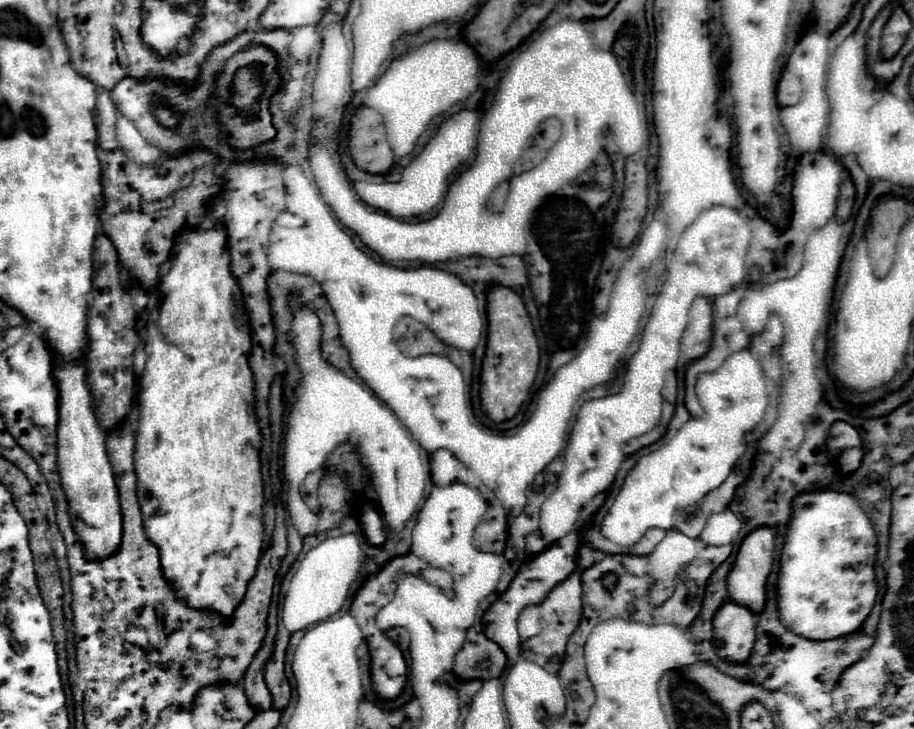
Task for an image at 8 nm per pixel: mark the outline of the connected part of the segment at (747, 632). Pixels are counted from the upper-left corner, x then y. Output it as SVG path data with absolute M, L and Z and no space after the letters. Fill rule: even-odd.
M725 600L713 616L713 646L729 662L745 662L755 644L757 612Z

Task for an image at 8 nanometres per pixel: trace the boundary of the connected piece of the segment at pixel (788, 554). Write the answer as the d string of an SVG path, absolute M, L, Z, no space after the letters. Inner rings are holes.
M825 488L825 492L797 496L781 552L779 620L809 640L831 640L855 632L875 604L875 554L875 530L853 494Z

